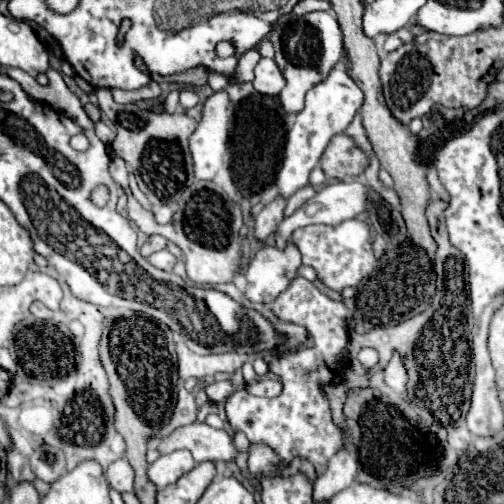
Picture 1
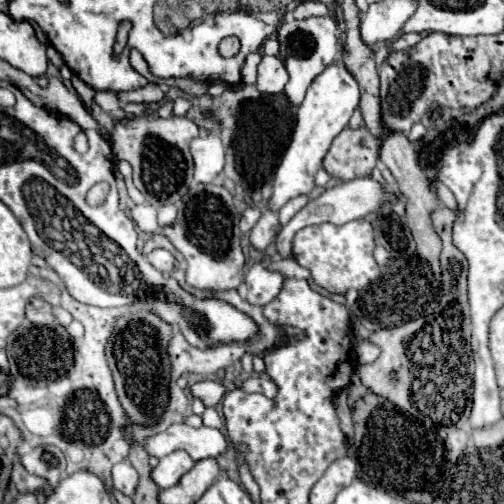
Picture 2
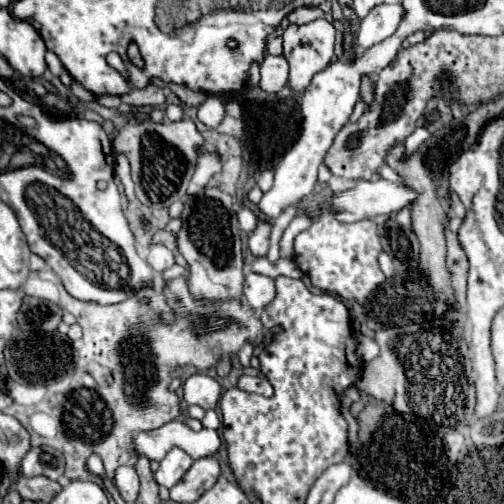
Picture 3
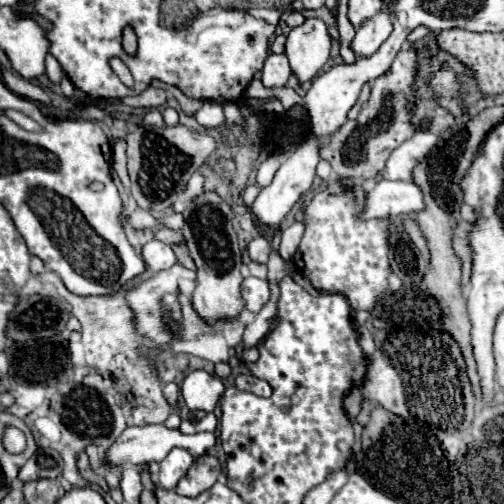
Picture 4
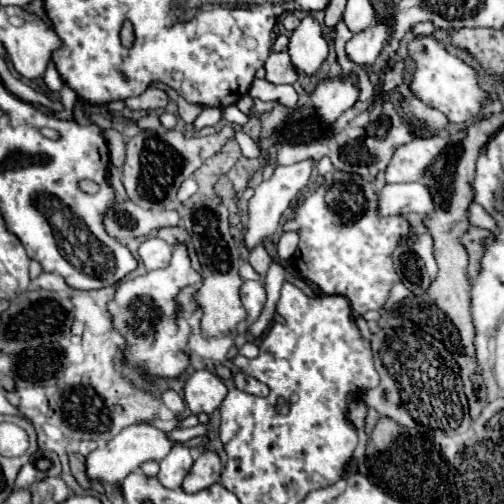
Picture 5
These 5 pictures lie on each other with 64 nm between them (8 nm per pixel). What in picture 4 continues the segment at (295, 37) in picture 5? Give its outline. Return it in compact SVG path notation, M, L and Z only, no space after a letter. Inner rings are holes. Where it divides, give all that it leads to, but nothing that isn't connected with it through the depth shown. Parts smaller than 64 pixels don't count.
M306 18L302 26L292 28L286 40L286 56L300 82L312 80L330 58L330 36L326 24L320 18Z

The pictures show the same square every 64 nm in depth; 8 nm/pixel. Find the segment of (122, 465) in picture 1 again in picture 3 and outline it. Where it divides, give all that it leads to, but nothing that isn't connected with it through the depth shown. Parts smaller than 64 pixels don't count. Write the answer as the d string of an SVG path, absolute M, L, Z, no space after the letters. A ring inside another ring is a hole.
M120 466L116 470L116 488L126 502L134 502L138 496L138 474L132 466Z

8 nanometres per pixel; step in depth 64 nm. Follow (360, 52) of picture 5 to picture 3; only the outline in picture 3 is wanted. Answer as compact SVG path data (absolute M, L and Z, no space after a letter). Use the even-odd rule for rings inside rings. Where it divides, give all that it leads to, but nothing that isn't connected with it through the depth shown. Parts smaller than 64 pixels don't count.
M382 4L376 6L362 22L358 28L356 36L356 46L358 48L372 48L374 44L386 40L392 36L404 16L404 8L400 4Z

